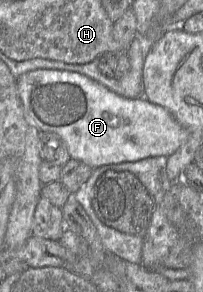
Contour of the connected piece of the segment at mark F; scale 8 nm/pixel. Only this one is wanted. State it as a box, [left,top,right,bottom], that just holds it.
[17,69,187,169]

